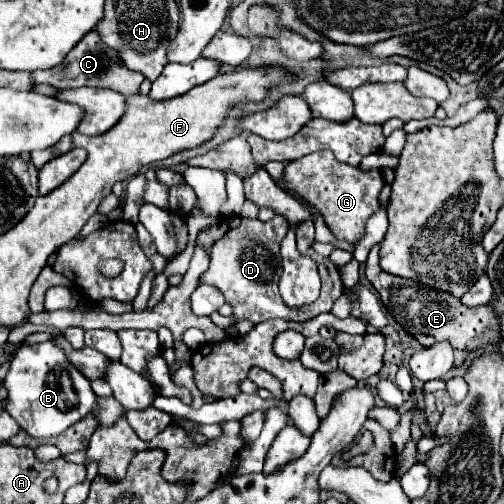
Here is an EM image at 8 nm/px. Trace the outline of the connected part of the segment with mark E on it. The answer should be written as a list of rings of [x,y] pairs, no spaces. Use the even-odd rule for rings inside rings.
[[[373,246],[367,258],[367,278],[373,284],[373,288],[379,292],[381,302],[391,310],[391,314],[395,314],[393,318],[409,332],[413,334],[423,346],[435,344],[437,340],[451,340],[453,350],[455,350],[455,364],[463,364],[465,356],[469,350],[483,346],[487,342],[499,342],[501,334],[499,334],[499,318],[493,314],[493,310],[485,304],[481,308],[465,308],[461,306],[461,302],[453,296],[447,296],[445,292],[437,292],[431,290],[429,286],[421,286],[421,284],[411,284],[405,278],[399,276],[391,276],[389,272],[383,272],[379,266],[379,246]]]

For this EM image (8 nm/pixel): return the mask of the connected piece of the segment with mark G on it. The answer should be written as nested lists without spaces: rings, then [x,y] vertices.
[[[323,150],[289,162],[285,166],[285,186],[321,210],[337,240],[357,244],[363,236],[367,220],[379,210],[379,192],[385,182],[379,170],[361,172],[349,164],[337,164],[335,156],[329,150]]]

